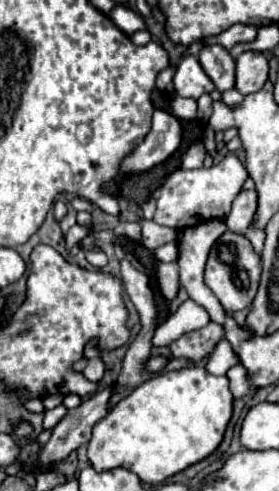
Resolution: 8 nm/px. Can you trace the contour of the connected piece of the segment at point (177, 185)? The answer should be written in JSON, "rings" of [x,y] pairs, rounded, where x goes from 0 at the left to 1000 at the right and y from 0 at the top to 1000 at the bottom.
{"rings":[[[817,312],[789,332],[760,336],[753,344],[738,340],[688,344],[688,348],[638,344],[573,381],[552,450],[566,458],[595,458],[616,466],[667,466],[667,462],[710,458],[717,450],[810,446],[824,434],[824,418],[839,401],[860,393],[882,365],[889,365],[889,348],[839,312]]]}

